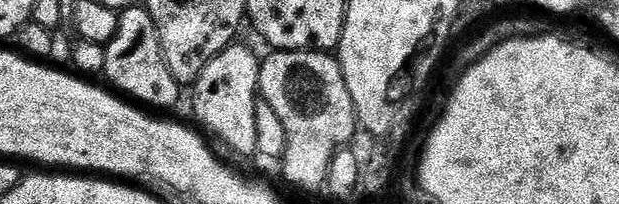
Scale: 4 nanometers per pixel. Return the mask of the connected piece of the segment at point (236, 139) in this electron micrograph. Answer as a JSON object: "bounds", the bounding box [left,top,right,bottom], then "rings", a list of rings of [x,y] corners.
{"bounds":[193,42,260,156],"rings":[[[232,42],[224,52],[217,54],[205,70],[196,78],[193,85],[195,91],[195,116],[216,136],[219,140],[224,140],[229,147],[241,155],[247,156],[257,153],[257,110],[256,104],[260,103],[259,94],[259,65],[260,57],[255,57],[255,52],[251,48],[246,48],[240,42]]]}

